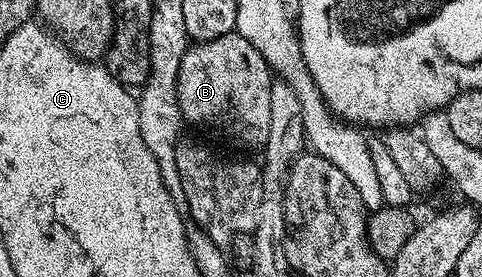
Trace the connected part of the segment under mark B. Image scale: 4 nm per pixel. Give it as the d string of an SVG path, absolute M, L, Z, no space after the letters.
M227 33L212 41L192 44L181 59L181 71L177 79L177 99L183 112L183 120L188 126L200 125L212 129L219 137L240 145L243 149L255 149L266 145L269 135L269 91L273 74L270 67L261 59L257 47L249 39L238 33Z

